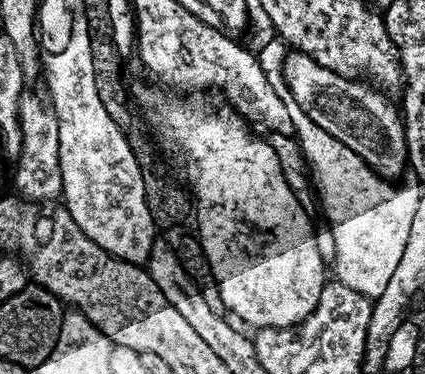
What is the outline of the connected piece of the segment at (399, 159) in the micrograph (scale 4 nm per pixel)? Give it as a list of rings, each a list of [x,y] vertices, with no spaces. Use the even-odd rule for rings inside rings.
[[[296,50],[290,51],[283,60],[285,73],[284,87],[289,88],[288,95],[315,122],[315,126],[323,126],[331,138],[339,138],[343,146],[351,146],[359,158],[368,164],[382,178],[397,178],[401,171],[407,168],[407,153],[405,150],[405,125],[400,111],[397,112],[384,100],[382,93],[376,87],[362,82],[357,78],[342,76],[340,72],[332,72],[316,64],[311,57]]]

